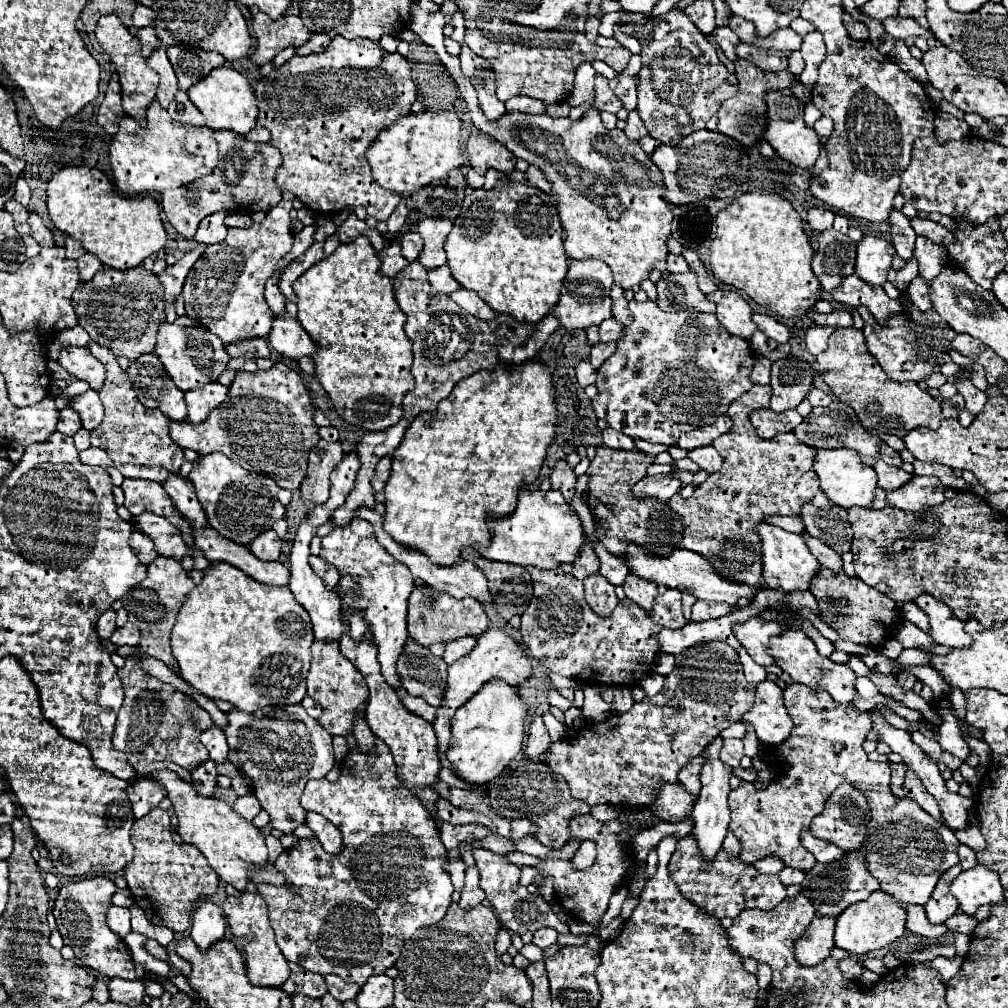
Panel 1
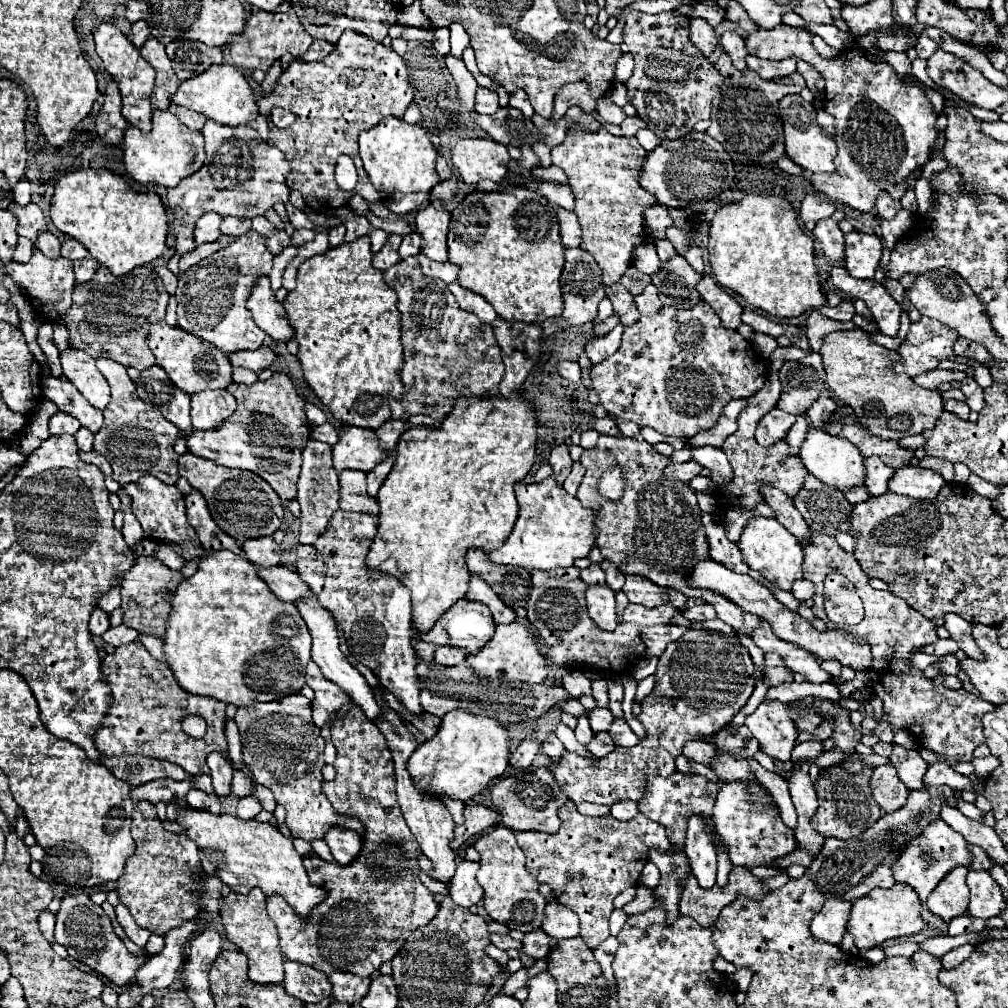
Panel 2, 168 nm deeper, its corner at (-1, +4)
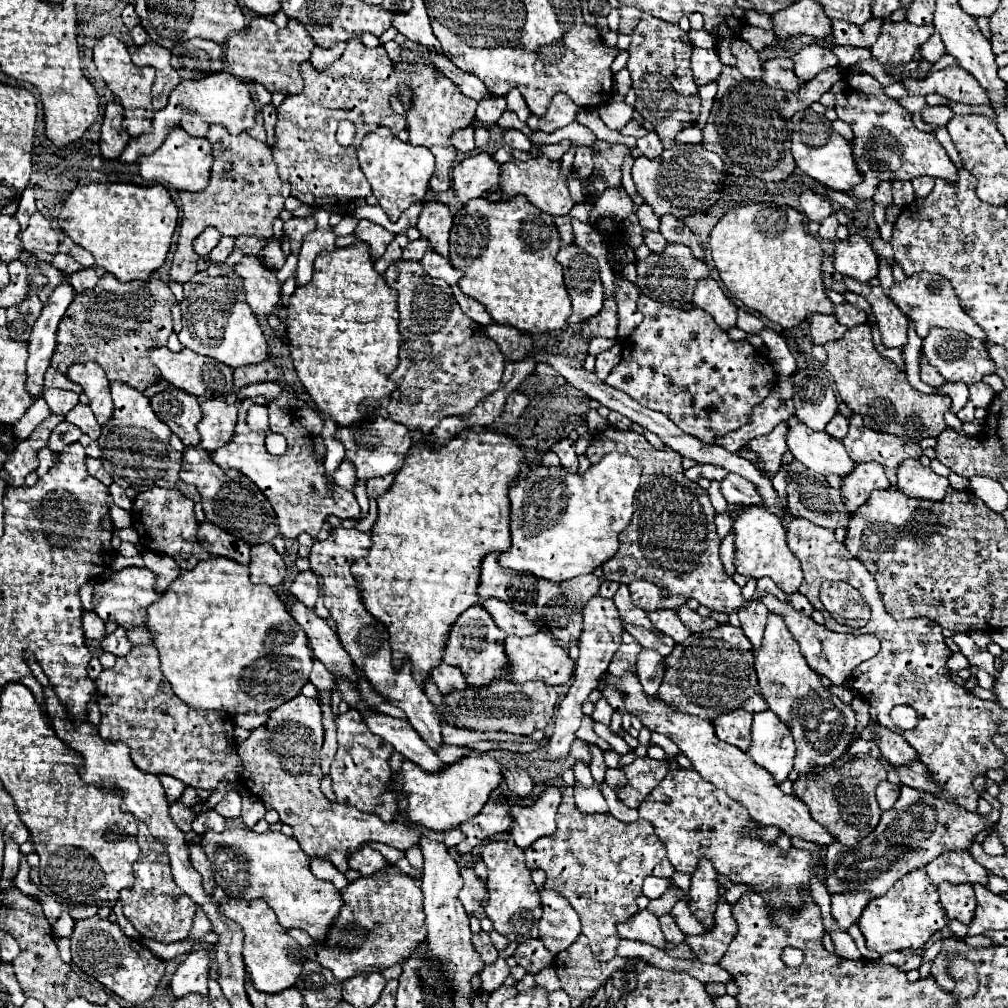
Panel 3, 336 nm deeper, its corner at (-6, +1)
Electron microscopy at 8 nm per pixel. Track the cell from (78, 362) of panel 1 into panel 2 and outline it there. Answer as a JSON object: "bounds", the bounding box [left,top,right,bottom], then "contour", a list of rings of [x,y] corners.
{"bounds":[61,348,111,410],"contour":[[[67,348],[61,352],[61,366],[63,374],[89,400],[89,404],[97,410],[105,410],[111,398],[111,390],[103,374],[97,370],[93,358],[85,350]]]}

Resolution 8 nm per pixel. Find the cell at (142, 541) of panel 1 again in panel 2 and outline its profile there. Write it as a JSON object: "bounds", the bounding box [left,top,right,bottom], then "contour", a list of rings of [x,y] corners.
{"bounds":[121,498,145,546],"contour":[[[123,498],[121,504],[123,504],[123,516],[125,516],[125,524],[123,524],[121,534],[123,534],[123,538],[125,538],[125,542],[127,542],[129,546],[139,544],[145,536],[143,536],[141,524],[137,522],[137,518],[135,518],[133,512],[131,512],[131,500],[125,500],[125,498]]]}

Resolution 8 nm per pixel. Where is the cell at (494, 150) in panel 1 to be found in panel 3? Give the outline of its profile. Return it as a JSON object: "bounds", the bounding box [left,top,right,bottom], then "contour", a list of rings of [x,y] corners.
{"bounds":[452,153,500,205],"contour":[[[474,153],[452,169],[452,179],[460,205],[466,205],[470,199],[484,197],[498,189],[500,163],[496,163],[490,153]]]}

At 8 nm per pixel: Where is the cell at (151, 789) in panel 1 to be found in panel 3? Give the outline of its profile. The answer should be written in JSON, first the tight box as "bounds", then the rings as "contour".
{"bounds":[178,787,210,807],"contour":[[[186,787],[184,789],[184,793],[182,793],[182,797],[178,799],[182,805],[186,805],[186,807],[194,807],[194,805],[198,805],[198,803],[206,803],[208,799],[210,799],[210,791],[202,791],[202,789],[192,789],[192,787]]]}

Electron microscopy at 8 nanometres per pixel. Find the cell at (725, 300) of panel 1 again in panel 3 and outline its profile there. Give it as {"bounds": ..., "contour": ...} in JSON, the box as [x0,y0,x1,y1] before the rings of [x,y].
{"bounds":[692,277,738,331],"contour":[[[708,277],[708,279],[698,281],[692,303],[698,305],[698,307],[702,307],[702,309],[706,309],[714,317],[714,321],[720,325],[720,329],[724,329],[724,331],[728,331],[730,327],[736,325],[738,309],[724,295],[724,291],[720,289],[720,285],[714,279]]]}

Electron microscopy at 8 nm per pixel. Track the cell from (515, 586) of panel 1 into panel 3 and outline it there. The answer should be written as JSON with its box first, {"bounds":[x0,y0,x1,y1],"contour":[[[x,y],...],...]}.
{"bounds":[478,553,538,613],"contour":[[[490,553],[480,565],[478,595],[480,601],[486,597],[498,597],[506,601],[512,609],[524,613],[528,607],[536,605],[536,583],[538,579],[526,573],[516,573],[498,565],[498,555]]]}

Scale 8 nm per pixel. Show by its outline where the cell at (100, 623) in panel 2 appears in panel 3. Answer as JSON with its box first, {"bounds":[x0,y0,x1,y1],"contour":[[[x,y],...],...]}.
{"bounds":[84,611,106,641],"contour":[[[84,611],[84,633],[88,639],[96,639],[102,641],[106,637],[104,631],[104,621],[94,613],[94,611]]]}

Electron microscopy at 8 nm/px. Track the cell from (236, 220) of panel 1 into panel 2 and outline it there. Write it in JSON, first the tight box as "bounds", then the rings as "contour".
{"bounds":[221,218,251,236],"contour":[[[223,218],[221,222],[221,234],[231,234],[231,236],[243,236],[251,230],[251,220],[247,218]]]}

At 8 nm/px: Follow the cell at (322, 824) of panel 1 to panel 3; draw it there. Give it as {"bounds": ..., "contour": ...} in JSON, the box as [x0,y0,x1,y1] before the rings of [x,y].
{"bounds":[348,847,388,875],"contour":[[[360,847],[348,859],[348,867],[356,869],[360,875],[372,875],[372,873],[384,869],[386,865],[388,865],[388,861],[372,847]]]}

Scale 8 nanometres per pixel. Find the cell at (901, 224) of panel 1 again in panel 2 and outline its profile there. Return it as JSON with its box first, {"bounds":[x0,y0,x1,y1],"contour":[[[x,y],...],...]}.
{"bounds":[877,190,901,218],"contour":[[[885,190],[879,194],[877,198],[877,212],[881,218],[893,218],[897,212],[901,210],[901,204],[897,200],[893,200]]]}

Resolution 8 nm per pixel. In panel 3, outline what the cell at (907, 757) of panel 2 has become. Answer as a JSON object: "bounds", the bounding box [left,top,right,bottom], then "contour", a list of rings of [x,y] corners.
{"bounds":[876,725,918,767],"contour":[[[878,725],[876,733],[880,735],[880,751],[882,755],[896,767],[906,767],[908,763],[914,763],[918,761],[918,753],[914,751],[914,747],[910,747],[900,735],[888,731],[888,729],[882,729],[882,725]]]}

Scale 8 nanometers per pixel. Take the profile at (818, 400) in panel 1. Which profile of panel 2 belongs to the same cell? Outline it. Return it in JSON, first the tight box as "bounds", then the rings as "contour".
{"bounds":[807,396,837,428],"contour":[[[821,396],[807,412],[807,418],[811,422],[811,426],[817,426],[817,428],[823,428],[831,422],[831,416],[833,412],[837,410],[837,404],[833,402],[833,398],[829,396]]]}

